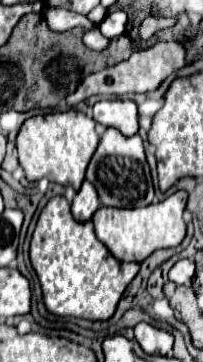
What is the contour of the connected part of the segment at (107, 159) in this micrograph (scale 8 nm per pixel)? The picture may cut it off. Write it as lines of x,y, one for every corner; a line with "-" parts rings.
106,129
100,137
100,145
88,165
86,179
94,183
100,203
110,207
146,207
154,201
154,185
150,167
146,163
144,145
140,135
126,137
118,129

